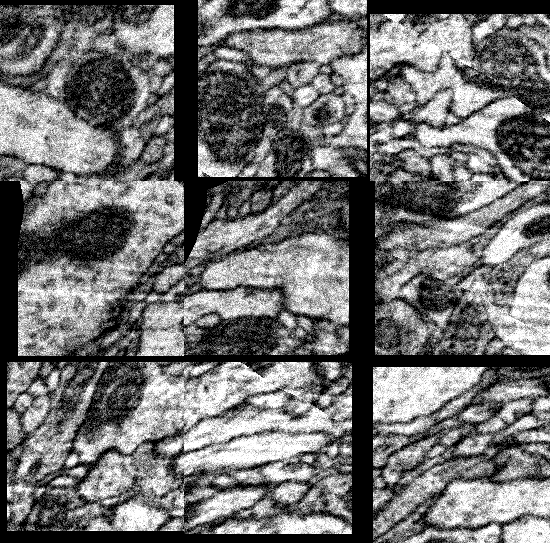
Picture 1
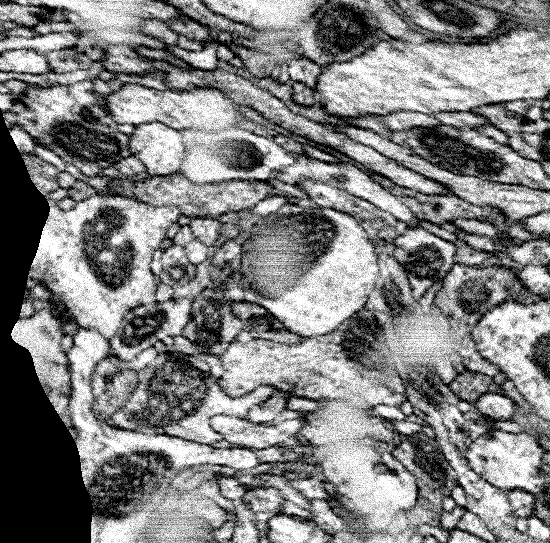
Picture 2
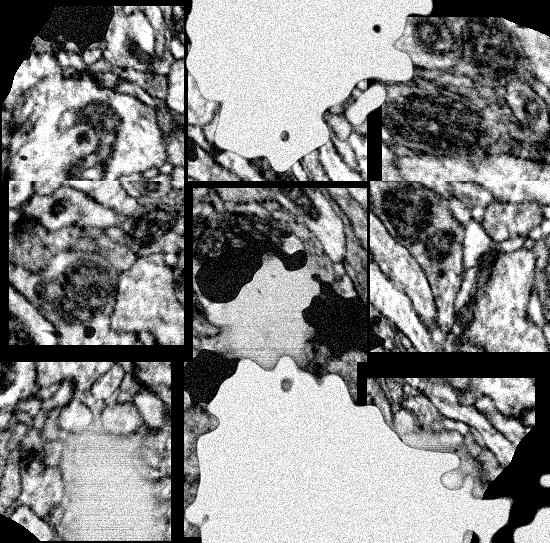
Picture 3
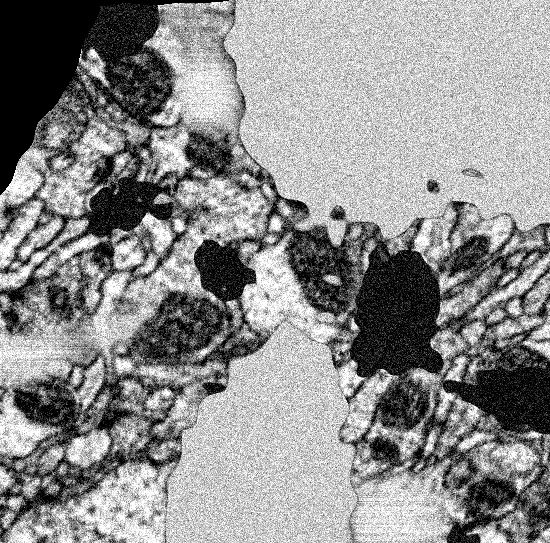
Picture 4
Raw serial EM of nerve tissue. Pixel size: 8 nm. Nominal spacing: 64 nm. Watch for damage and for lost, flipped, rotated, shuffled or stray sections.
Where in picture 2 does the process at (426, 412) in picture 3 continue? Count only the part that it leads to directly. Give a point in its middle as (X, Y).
(531, 252)

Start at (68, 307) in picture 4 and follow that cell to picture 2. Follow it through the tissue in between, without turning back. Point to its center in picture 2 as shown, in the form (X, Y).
(423, 458)

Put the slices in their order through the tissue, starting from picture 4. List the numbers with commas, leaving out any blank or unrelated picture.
4, 3, 1, 2

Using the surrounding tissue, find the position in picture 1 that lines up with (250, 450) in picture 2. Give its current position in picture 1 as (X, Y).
(423, 131)

